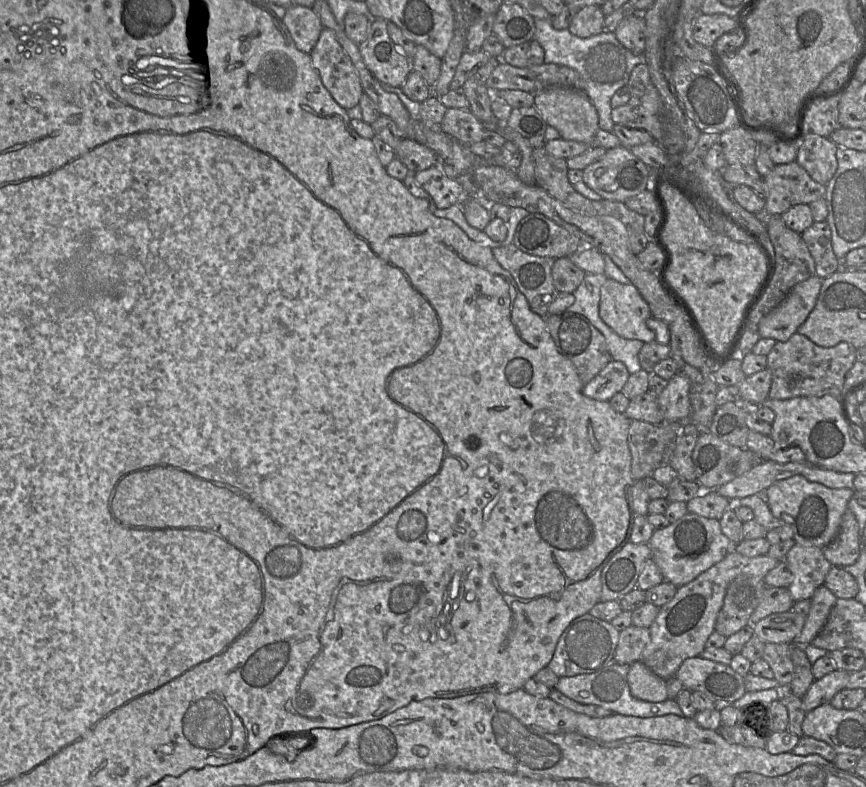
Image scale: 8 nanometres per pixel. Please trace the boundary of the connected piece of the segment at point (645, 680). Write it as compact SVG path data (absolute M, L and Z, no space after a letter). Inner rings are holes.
M644 663L630 665L627 683L631 694L640 700L662 702L668 699L666 680L654 674Z

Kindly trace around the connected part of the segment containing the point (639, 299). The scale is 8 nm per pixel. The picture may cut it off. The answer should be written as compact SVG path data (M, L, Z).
M607 279L600 289L599 315L601 319L620 337L640 340L650 343L655 340L655 333L646 325L646 320L652 317L649 305L632 284L622 284L613 279Z

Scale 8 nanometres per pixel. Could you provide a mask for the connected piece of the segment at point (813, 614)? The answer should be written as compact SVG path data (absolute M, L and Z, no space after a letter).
M824 585L814 592L811 598L811 607L805 617L805 623L800 634L794 639L795 644L808 645L824 627L837 597Z

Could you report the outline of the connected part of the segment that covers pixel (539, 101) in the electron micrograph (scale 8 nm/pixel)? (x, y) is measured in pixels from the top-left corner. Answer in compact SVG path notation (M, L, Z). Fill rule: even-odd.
M563 86L546 87L535 95L533 107L547 125L555 128L564 140L591 142L600 129L597 110L583 90Z

